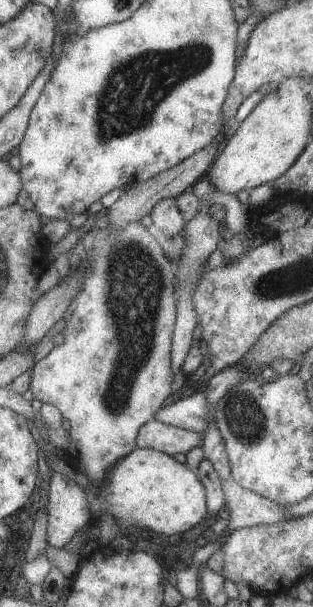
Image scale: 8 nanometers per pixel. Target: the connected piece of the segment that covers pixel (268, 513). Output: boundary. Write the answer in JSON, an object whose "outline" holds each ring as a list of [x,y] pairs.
{"outline":[[[231,474],[220,482],[220,486],[227,509],[225,517],[228,520],[228,532],[242,527],[276,524],[289,519],[275,502],[242,488],[238,482],[234,482]]]}

